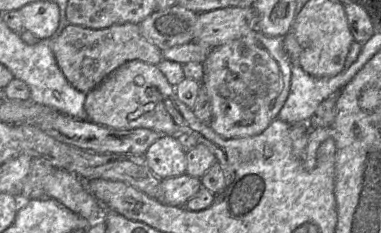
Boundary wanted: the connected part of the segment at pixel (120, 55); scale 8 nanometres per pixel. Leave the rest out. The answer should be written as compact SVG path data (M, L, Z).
M123 23L104 29L69 24L50 42L56 62L68 82L87 94L123 64L138 60L158 65L164 58L160 49L141 34L139 24Z

